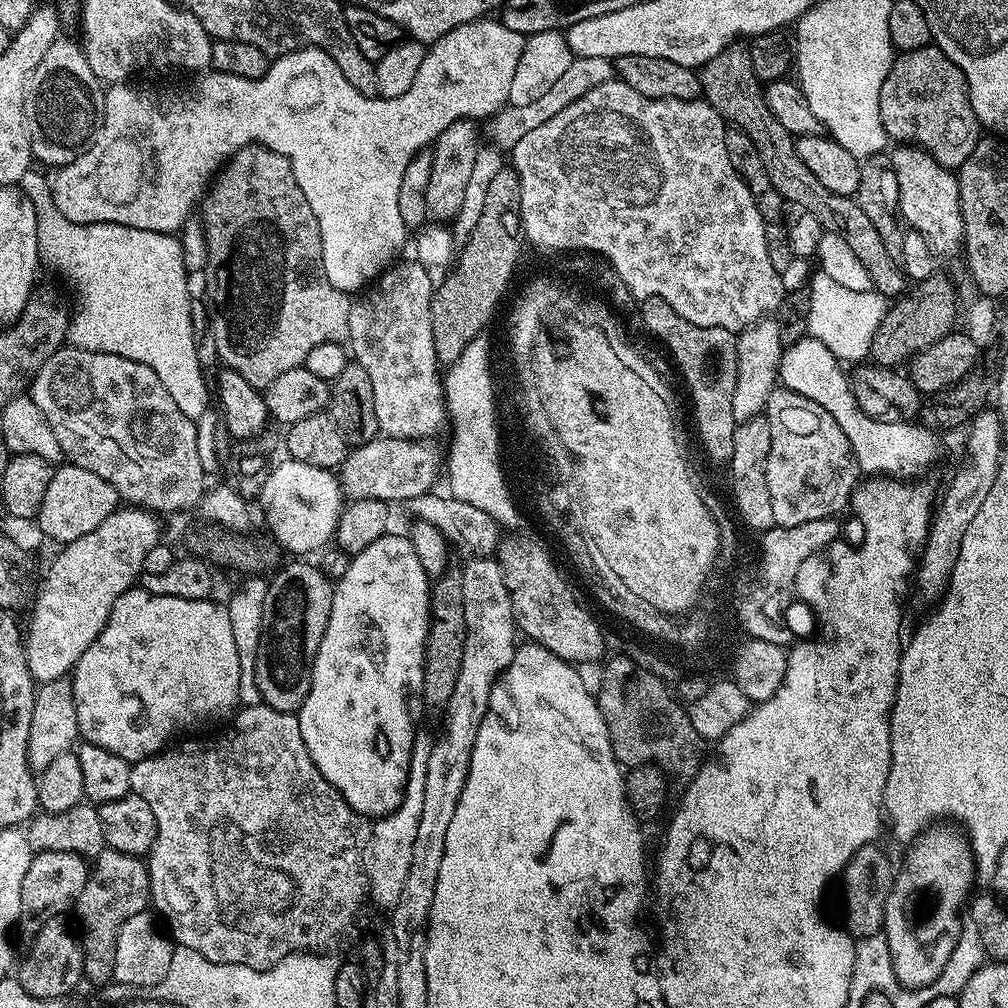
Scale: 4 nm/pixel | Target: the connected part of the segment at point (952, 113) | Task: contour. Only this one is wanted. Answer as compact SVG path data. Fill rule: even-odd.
M935 46L901 52L893 59L890 74L886 74L886 82L882 82L878 110L889 141L900 146L924 149L943 168L960 169L966 158L970 158L977 140L982 136L980 119L974 114L974 106L970 102L968 79L963 70L954 62L950 62L950 58L946 58L946 54L942 54L942 50Z

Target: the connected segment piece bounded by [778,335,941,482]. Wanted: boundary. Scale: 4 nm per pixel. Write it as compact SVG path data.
M807 335L797 344L787 345L780 357L779 383L794 390L822 406L842 426L846 442L850 442L856 459L856 467L861 473L872 478L891 478L901 482L920 478L924 471L940 456L941 438L933 429L924 428L919 422L884 424L881 420L870 418L858 406L852 393L852 381L842 369L841 361L836 359L822 342Z

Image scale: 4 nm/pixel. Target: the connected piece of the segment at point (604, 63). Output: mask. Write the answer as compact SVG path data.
M577 56L570 62L570 70L546 90L546 94L541 94L538 102L529 102L527 106L514 106L508 104L500 109L495 116L487 121L488 128L492 131L491 143L501 150L511 150L522 142L522 137L530 134L530 130L535 130L537 126L542 126L542 122L550 122L554 114L559 114L561 110L566 110L570 102L578 102L582 94L594 90L594 86L602 86L602 82L610 82L616 76L616 65L606 58L582 58Z

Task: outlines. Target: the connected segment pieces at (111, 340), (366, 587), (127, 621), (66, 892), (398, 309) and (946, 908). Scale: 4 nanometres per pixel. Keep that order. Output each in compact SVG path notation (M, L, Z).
M44 182L44 184L28 184L25 183L23 185L24 192L30 198L30 202L33 203L34 212L37 215L37 240L38 240L38 250L39 250L39 259L49 264L50 267L53 268L54 271L57 272L58 275L61 276L62 279L65 280L66 283L69 284L70 287L76 291L76 304L74 300L74 307L70 312L70 323L68 326L68 339L67 343L71 345L73 348L85 348L86 350L90 350L91 352L105 352L106 354L118 354L122 358L130 358L134 362L142 362L142 366L150 366L150 370L154 370L154 374L158 374L158 379L162 382L162 386L166 386L166 390L170 394L170 398L174 398L174 403L178 405L178 410L182 410L182 414L186 414L189 418L194 421L199 421L204 411L208 408L208 396L210 400L210 388L204 385L204 376L206 376L205 369L201 368L198 362L198 353L195 350L195 330L192 329L191 322L191 312L190 312L190 297L187 296L187 272L186 266L183 265L183 250L180 245L179 239L175 235L166 233L166 232L155 232L154 230L138 230L134 226L126 226L125 224L79 224L78 222L70 222L70 218L66 218L66 214L62 214L62 210L58 210L58 206L54 206L54 198L52 197L52 185L51 183Z
M389 534L378 538L378 542L370 542L366 550L352 557L350 566L342 578L335 581L332 590L332 605L330 606L330 618L326 626L326 634L322 634L322 642L318 646L318 654L314 658L312 667L312 681L310 690L302 702L300 711L300 729L302 730L302 742L306 742L306 750L310 750L310 758L314 758L314 766L346 798L359 816L373 818L372 816L384 816L388 818L393 815L392 811L400 808L404 797L404 787L408 781L408 767L412 757L412 743L416 740L416 707L422 704L423 693L423 670L424 649L427 646L428 621L429 621L429 591L430 577L426 570L422 570L422 562L418 562L418 554L414 554L414 546L408 541L407 535Z
M133 586L127 592L123 592L114 602L110 610L110 618L106 626L94 638L94 642L78 658L75 668L70 673L72 689L74 690L74 706L78 710L78 726L80 736L87 743L102 746L104 750L110 750L118 754L118 758L135 762L145 760L148 756L155 756L169 743L168 740L175 732L184 732L191 724L196 724L199 720L224 720L237 711L240 699L238 698L238 674L240 673L240 663L238 662L238 646L234 646L234 629L230 627L230 614L223 603L215 599L207 600L187 600L186 598L170 598L169 596L155 596L146 591L145 588Z
M37 852L30 862L30 870L26 870L26 878L22 878L22 906L18 921L18 936L24 942L32 941L50 922L50 918L63 916L73 911L77 898L88 881L90 864L85 857L73 852Z
M415 259L405 264L396 262L380 273L375 281L352 300L350 306L350 330L347 343L355 363L370 374L370 386L374 389L374 414L377 429L393 440L427 440L436 438L440 427L449 419L444 403L442 365L434 350L434 326L432 325L433 273Z
M929 826L925 828L915 840L911 841L909 848L912 849L905 854L904 865L901 866L900 872L898 868L898 871L895 873L892 888L888 891L886 906L884 907L882 935L886 941L886 947L890 950L890 954L892 955L892 965L894 966L894 974L896 975L896 983L908 990L931 985L932 981L940 977L940 969L946 966L946 962L950 962L950 954L954 954L956 943L962 938L962 932L960 932L960 911L962 911L963 908L965 911L966 905L969 903L970 897L974 892L974 889L972 889L972 879L975 881L978 876L976 862L972 854L972 845L969 844L967 835L964 835L958 830L955 832L952 828L936 827L940 826Z

